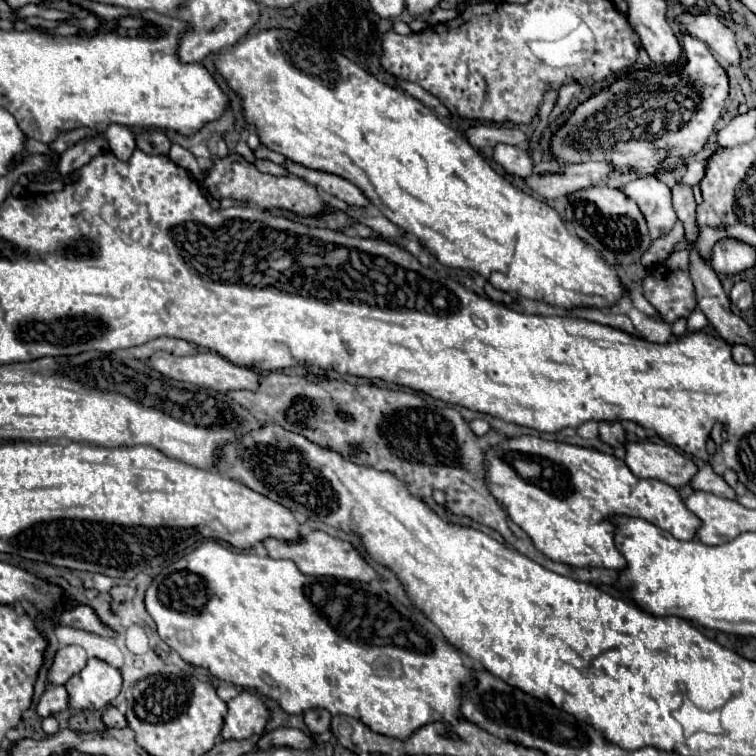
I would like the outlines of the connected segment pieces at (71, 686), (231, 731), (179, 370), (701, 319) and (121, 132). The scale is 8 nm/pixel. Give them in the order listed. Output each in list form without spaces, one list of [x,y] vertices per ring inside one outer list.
[[[88,659],[86,667],[72,675],[66,683],[64,683],[66,691],[68,691],[68,707],[70,709],[102,709],[106,707],[118,693],[120,693],[120,687],[122,687],[122,677],[120,677],[120,671],[110,667],[106,661],[100,661],[100,659]]]
[[[242,691],[228,701],[228,713],[224,717],[222,739],[242,741],[250,737],[260,737],[268,721],[268,709],[254,693]]]
[[[154,353],[144,363],[150,365],[152,369],[156,369],[158,373],[164,373],[164,377],[172,377],[174,381],[184,381],[184,383],[192,383],[192,385],[216,389],[216,391],[228,391],[228,389],[250,389],[250,391],[254,391],[258,385],[258,377],[260,377],[260,373],[256,373],[248,367],[234,365],[228,359],[220,357],[218,353],[196,353],[190,357],[176,357],[170,353]]]
[[[694,311],[690,317],[688,317],[688,331],[702,331],[704,327],[708,325],[708,319],[704,317],[704,313],[700,311]]]
[[[110,125],[106,131],[106,139],[110,143],[110,149],[116,157],[120,157],[120,161],[128,161],[128,157],[132,157],[136,143],[134,143],[134,135],[128,127],[124,125]]]

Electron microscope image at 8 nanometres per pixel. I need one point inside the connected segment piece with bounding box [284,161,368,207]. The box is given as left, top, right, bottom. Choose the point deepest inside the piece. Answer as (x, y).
(332, 184)

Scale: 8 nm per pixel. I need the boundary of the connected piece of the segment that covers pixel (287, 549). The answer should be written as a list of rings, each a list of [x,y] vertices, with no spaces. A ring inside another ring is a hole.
[[[324,531],[304,533],[304,535],[300,535],[298,541],[280,541],[280,539],[268,537],[268,539],[262,541],[262,545],[264,545],[268,557],[274,557],[274,559],[292,559],[298,565],[298,569],[302,573],[308,573],[308,575],[316,575],[316,577],[330,575],[330,577],[354,579],[354,581],[372,581],[372,579],[378,579],[376,571],[360,557],[360,553],[348,541],[340,541],[336,537],[330,537]]]

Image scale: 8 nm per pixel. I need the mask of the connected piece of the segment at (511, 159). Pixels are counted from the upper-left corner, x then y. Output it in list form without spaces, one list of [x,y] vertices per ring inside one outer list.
[[[496,145],[494,161],[506,169],[506,173],[516,177],[528,177],[532,173],[532,159],[522,147],[516,145]]]

